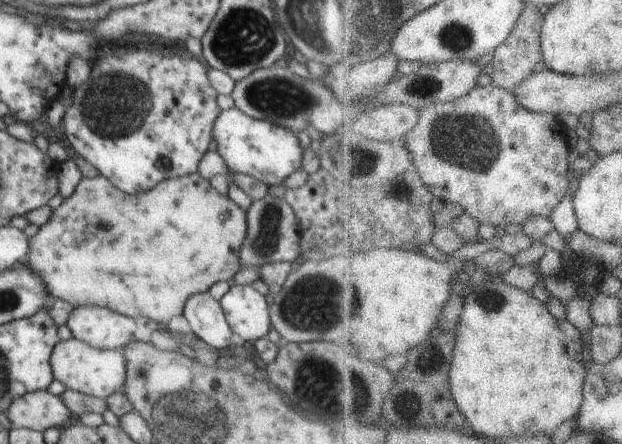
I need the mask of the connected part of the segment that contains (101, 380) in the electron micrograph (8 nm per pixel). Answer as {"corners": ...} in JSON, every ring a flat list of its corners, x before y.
{"corners":[[71,337,57,342,50,361,53,377,63,383,67,390,83,393,97,399,106,399,123,389,126,375,126,361,122,350,97,349]]}

